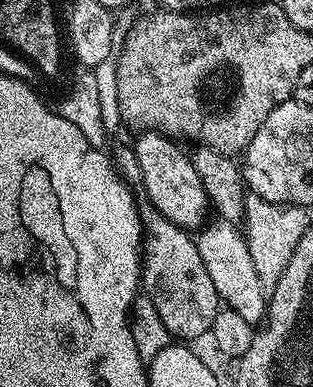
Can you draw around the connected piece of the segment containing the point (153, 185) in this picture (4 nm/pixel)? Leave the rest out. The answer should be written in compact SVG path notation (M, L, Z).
M142 131L135 137L138 138L132 141L132 148L142 176L141 188L146 188L145 200L153 204L160 215L182 230L201 230L207 220L208 202L200 183L200 175L196 175L196 167L192 167L190 162L190 153L182 150L175 138L164 133Z

